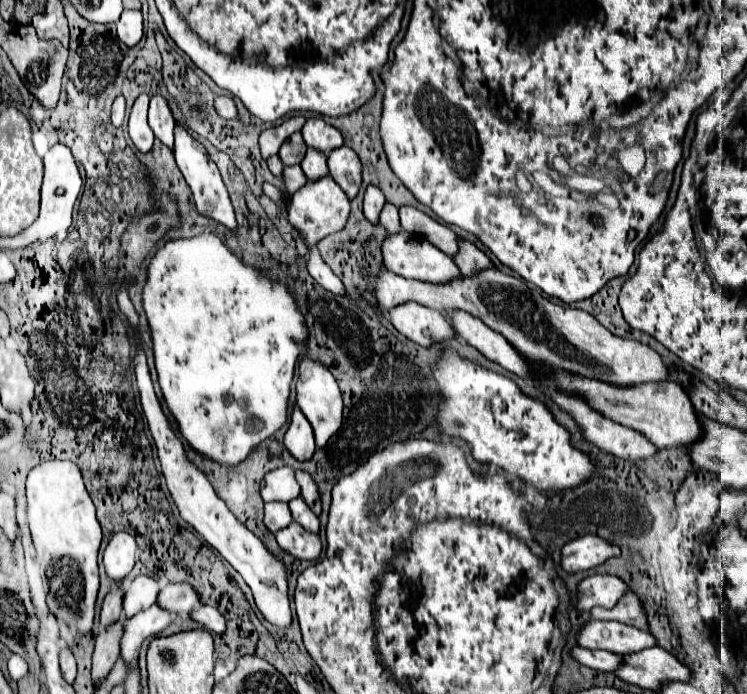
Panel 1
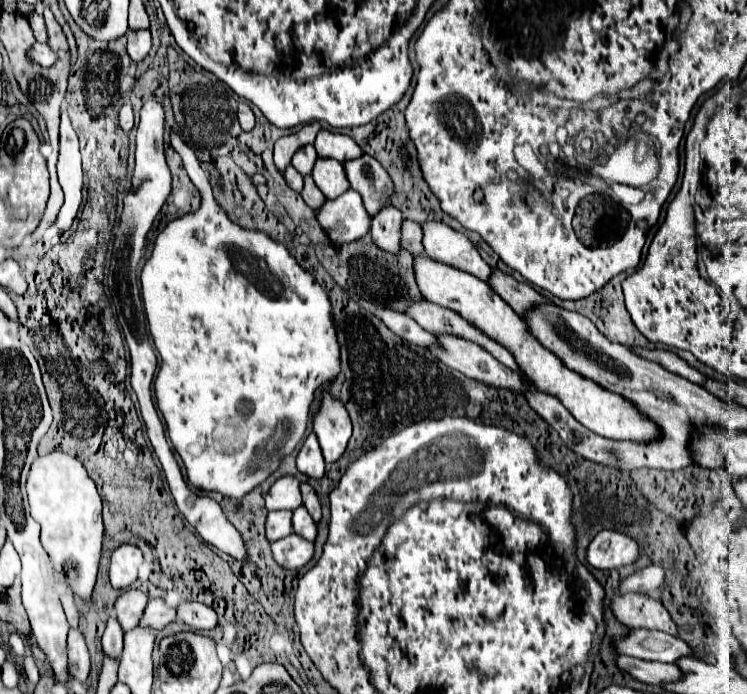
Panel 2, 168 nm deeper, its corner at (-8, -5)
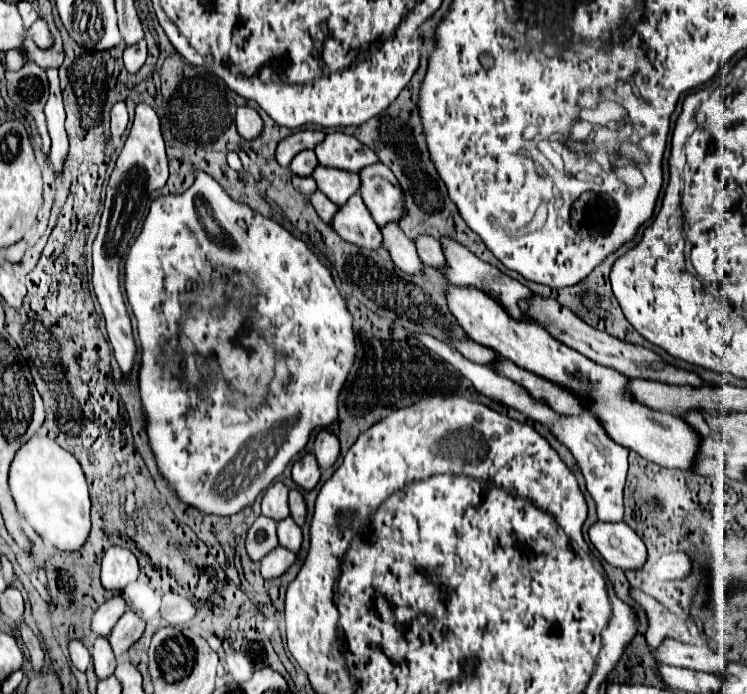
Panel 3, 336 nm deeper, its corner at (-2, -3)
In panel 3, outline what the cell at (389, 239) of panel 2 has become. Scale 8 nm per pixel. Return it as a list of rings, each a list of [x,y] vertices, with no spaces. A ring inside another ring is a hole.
[[[382,227],[384,235],[384,249],[390,251],[392,261],[396,263],[398,269],[410,273],[410,275],[422,275],[424,273],[424,263],[418,257],[416,245],[400,231],[400,227]]]

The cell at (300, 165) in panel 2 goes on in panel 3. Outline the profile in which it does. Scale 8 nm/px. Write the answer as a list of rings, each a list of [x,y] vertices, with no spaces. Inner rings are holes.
[[[300,151],[300,155],[296,155],[296,159],[292,159],[290,163],[290,169],[300,177],[310,177],[316,167],[318,167],[318,159],[314,151]]]

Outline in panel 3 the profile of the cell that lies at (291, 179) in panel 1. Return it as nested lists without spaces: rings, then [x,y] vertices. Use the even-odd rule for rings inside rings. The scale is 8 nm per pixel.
[[[316,191],[316,195],[310,195],[310,201],[312,201],[316,213],[320,215],[320,219],[322,219],[324,223],[332,223],[334,215],[338,213],[338,205],[332,203],[332,201],[330,201],[324,193],[320,193],[320,191]]]

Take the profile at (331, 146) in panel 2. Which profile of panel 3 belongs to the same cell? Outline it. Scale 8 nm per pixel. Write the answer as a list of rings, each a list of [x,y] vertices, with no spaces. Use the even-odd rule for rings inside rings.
[[[338,131],[328,133],[324,143],[320,143],[320,147],[316,147],[314,151],[318,155],[320,165],[352,173],[360,173],[364,167],[380,161],[370,147],[362,145],[356,137]]]

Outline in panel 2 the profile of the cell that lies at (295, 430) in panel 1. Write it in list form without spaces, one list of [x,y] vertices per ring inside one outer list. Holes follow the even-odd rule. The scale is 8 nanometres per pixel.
[[[308,433],[304,437],[302,449],[298,451],[298,471],[314,479],[320,479],[324,475],[324,457],[314,433]]]

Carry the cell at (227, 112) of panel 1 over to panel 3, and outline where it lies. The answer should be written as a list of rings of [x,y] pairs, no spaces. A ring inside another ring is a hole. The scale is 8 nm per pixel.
[[[248,105],[238,107],[234,121],[236,121],[238,133],[240,133],[244,139],[250,139],[250,141],[256,139],[256,137],[260,137],[262,129],[264,129],[264,121],[262,121],[262,117],[258,115],[258,111],[252,109],[252,107],[248,107]]]

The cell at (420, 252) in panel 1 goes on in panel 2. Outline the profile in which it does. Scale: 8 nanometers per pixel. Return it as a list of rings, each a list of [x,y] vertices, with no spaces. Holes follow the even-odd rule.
[[[414,255],[412,267],[414,267],[416,285],[426,299],[460,313],[462,317],[472,321],[476,327],[480,327],[486,335],[490,335],[492,339],[498,339],[498,343],[508,347],[514,353],[522,371],[526,371],[534,379],[534,383],[540,385],[540,389],[544,389],[550,395],[556,395],[562,401],[562,405],[586,429],[590,429],[602,437],[608,437],[608,439],[650,441],[650,439],[658,437],[658,429],[642,413],[638,413],[638,409],[634,409],[634,405],[630,405],[626,399],[622,399],[614,393],[604,391],[602,387],[594,385],[590,379],[584,379],[578,373],[566,369],[558,361],[558,357],[554,357],[548,349],[542,349],[542,345],[538,345],[538,341],[534,341],[534,337],[530,337],[530,333],[526,331],[526,325],[520,319],[520,315],[516,315],[510,309],[510,305],[506,305],[486,285],[486,281],[482,281],[466,271],[454,269],[452,265],[442,265],[442,261],[430,259],[428,255]]]

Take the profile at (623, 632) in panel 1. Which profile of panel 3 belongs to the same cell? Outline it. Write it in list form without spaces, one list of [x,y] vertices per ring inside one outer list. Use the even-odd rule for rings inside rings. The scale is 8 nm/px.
[[[666,639],[662,647],[654,649],[654,655],[666,663],[666,665],[676,665],[676,667],[686,667],[694,671],[706,671],[720,675],[726,669],[728,659],[724,655],[718,655],[716,651],[708,647],[696,647],[696,645],[684,645],[674,639]]]

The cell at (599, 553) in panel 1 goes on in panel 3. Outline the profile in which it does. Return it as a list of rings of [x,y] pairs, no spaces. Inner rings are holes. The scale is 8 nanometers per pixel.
[[[602,523],[590,527],[588,531],[592,545],[598,553],[614,567],[620,569],[640,569],[646,563],[646,545],[626,523]]]

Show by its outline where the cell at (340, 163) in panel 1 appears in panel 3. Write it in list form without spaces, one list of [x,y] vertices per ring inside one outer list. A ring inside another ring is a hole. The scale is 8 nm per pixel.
[[[378,163],[376,167],[364,167],[364,171],[360,171],[360,177],[364,183],[360,195],[374,221],[380,227],[398,223],[406,215],[406,205],[402,187],[394,173],[386,165]]]

